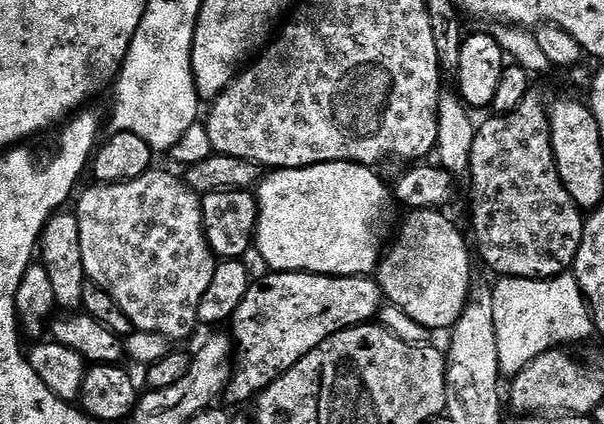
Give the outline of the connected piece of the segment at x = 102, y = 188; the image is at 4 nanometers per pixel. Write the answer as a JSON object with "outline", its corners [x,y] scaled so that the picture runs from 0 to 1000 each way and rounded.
{"outline":[[[250,399],[247,410],[224,429],[164,436],[164,448],[149,448],[136,469],[127,469],[126,502],[144,658],[185,703],[224,781],[237,778],[293,802],[329,776],[331,717],[354,660],[358,601],[341,559],[336,469],[296,413],[293,420],[262,399]]]}

